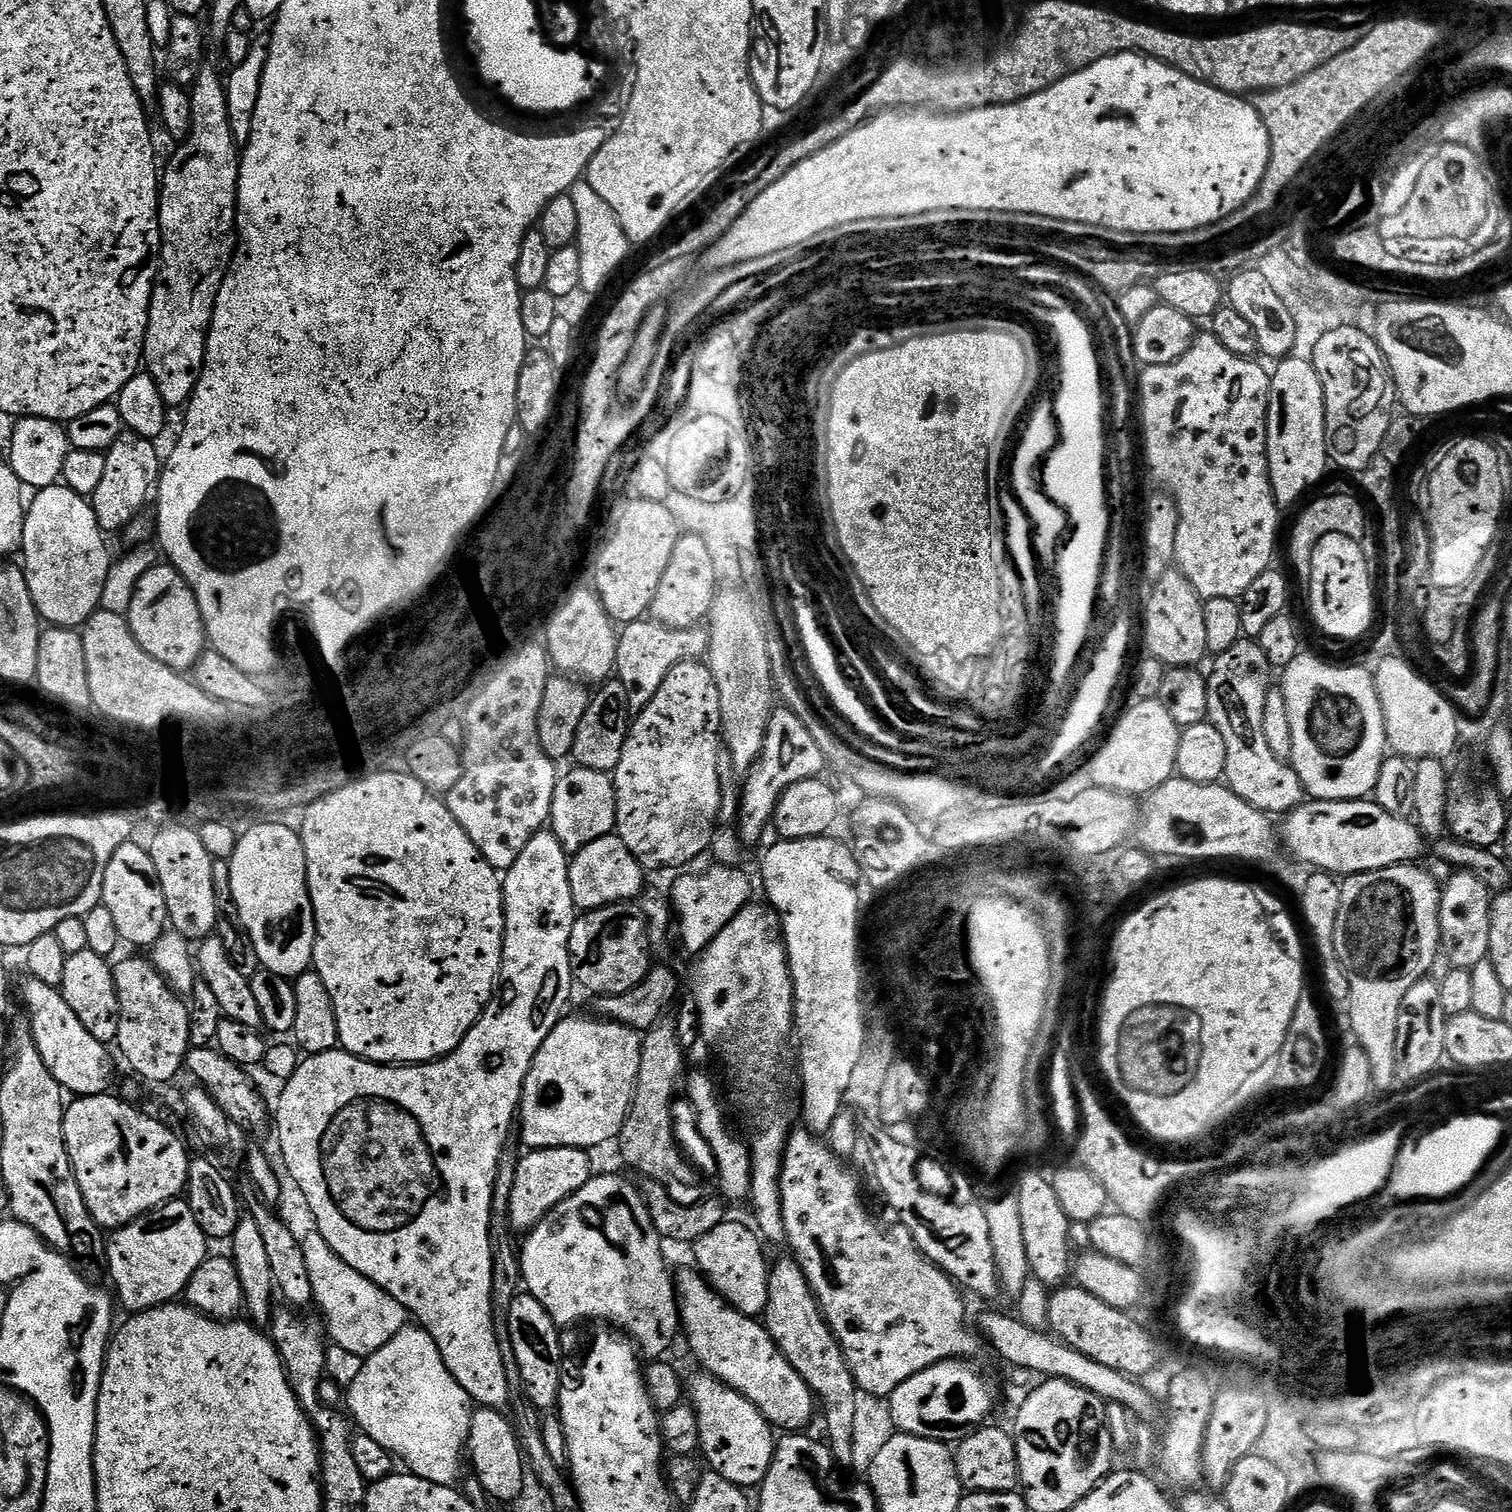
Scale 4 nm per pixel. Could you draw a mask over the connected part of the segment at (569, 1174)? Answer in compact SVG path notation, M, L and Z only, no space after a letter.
M538 1148L523 1153L520 1165L512 1176L512 1189L508 1192L508 1220L520 1231L520 1234L527 1233L539 1220L554 1206L558 1206L570 1194L574 1194L594 1175L592 1160L587 1151L583 1148Z

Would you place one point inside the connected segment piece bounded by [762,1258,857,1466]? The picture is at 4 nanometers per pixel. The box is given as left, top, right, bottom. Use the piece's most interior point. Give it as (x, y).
(793, 1319)

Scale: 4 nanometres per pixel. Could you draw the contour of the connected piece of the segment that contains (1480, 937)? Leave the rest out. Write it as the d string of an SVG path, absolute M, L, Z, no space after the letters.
M1460 870L1454 875L1440 893L1440 939L1452 967L1471 970L1488 956L1494 893L1470 871Z

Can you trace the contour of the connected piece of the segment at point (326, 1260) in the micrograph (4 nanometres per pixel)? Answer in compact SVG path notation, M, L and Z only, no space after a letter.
M318 1231L310 1234L302 1241L306 1254L306 1270L310 1274L310 1286L314 1286L312 1295L315 1307L322 1317L327 1335L344 1352L352 1356L367 1358L386 1344L402 1330L410 1320L406 1309L397 1300L390 1298L386 1290L382 1290L370 1278L358 1274L322 1238Z

